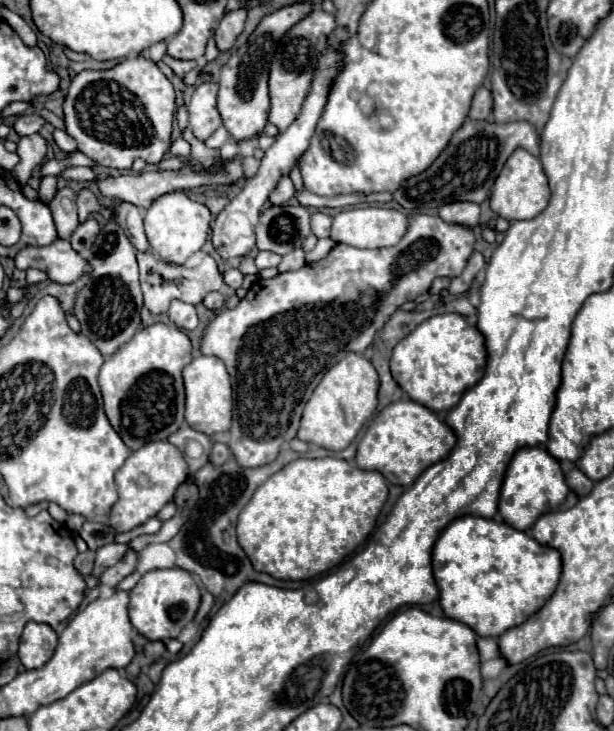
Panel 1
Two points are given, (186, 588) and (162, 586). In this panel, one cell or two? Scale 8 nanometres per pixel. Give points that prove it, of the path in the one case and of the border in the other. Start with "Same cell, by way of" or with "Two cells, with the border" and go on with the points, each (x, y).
Same cell, by way of (185, 591)

